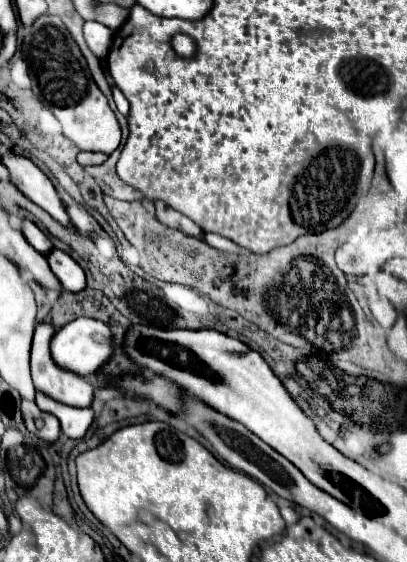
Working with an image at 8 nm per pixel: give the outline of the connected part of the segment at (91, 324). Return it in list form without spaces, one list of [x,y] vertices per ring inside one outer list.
[[[76,318],[74,322],[68,322],[66,326],[58,328],[50,342],[50,354],[52,360],[70,372],[76,372],[80,376],[96,374],[104,362],[112,356],[112,332],[110,328],[94,318]]]

